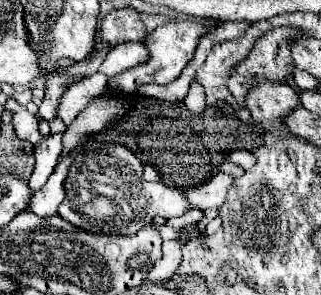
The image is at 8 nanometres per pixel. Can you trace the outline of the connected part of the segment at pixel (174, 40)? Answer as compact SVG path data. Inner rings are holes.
M170 20L162 26L158 26L152 34L146 36L146 46L150 52L150 62L134 68L134 70L126 70L120 76L114 76L108 80L108 84L112 86L112 90L122 90L126 94L134 94L142 84L168 84L172 80L176 80L180 76L180 72L188 66L188 62L194 56L194 50L198 46L198 40L206 34L206 30L212 26L212 22L202 24L198 20Z

